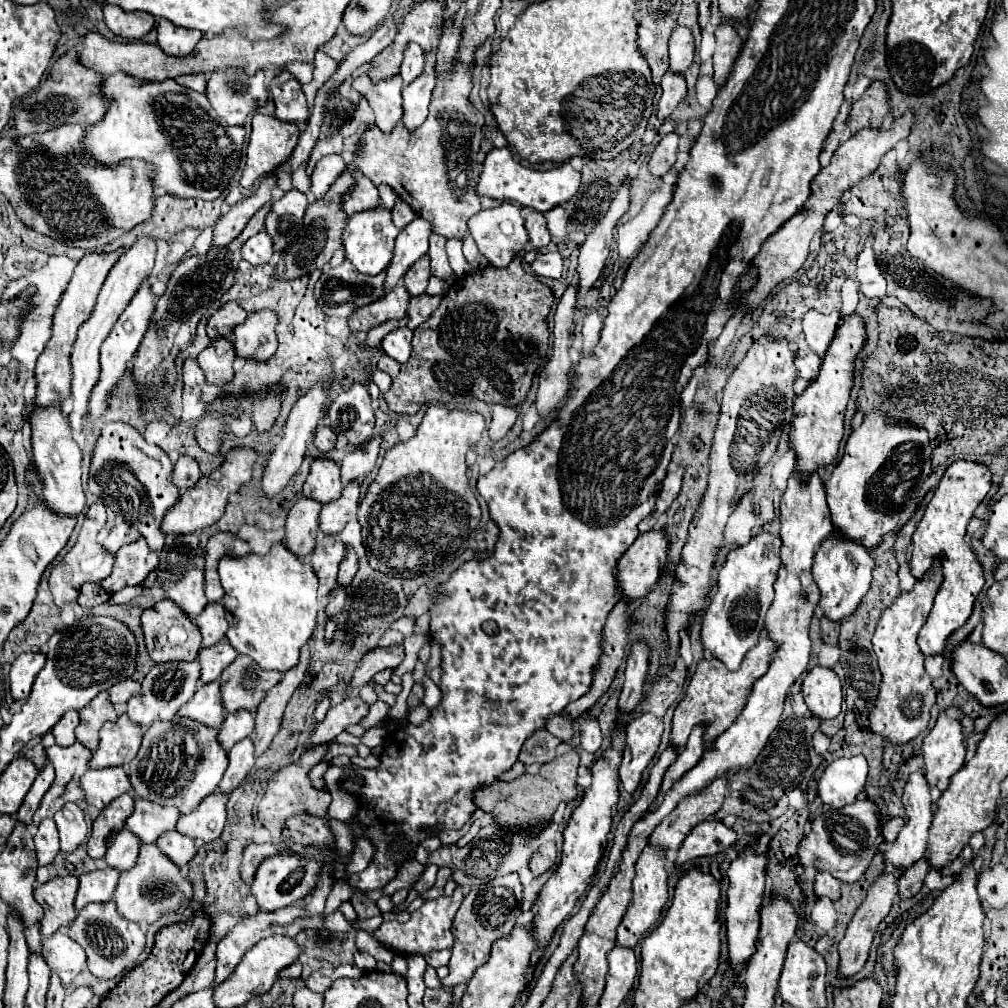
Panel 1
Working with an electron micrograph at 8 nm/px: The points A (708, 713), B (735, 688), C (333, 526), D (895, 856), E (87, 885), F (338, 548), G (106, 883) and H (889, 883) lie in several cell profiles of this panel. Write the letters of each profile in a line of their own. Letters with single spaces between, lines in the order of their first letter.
A B
C
D
E G
F
H

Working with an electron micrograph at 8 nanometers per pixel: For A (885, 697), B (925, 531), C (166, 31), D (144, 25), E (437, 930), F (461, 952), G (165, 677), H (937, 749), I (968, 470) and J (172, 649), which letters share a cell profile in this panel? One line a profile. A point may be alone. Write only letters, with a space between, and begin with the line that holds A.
A
B I
C
D
E
F
G
H
J

